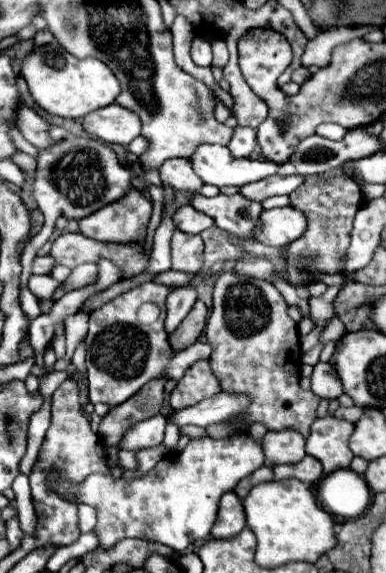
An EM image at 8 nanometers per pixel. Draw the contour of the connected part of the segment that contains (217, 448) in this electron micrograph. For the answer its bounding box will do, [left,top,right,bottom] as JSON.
[48,430,264,552]

